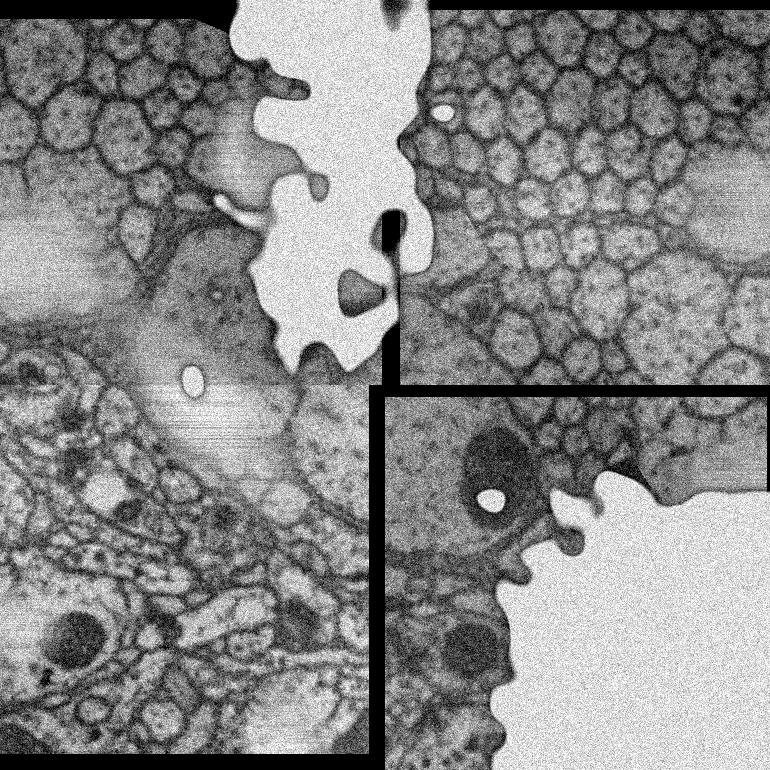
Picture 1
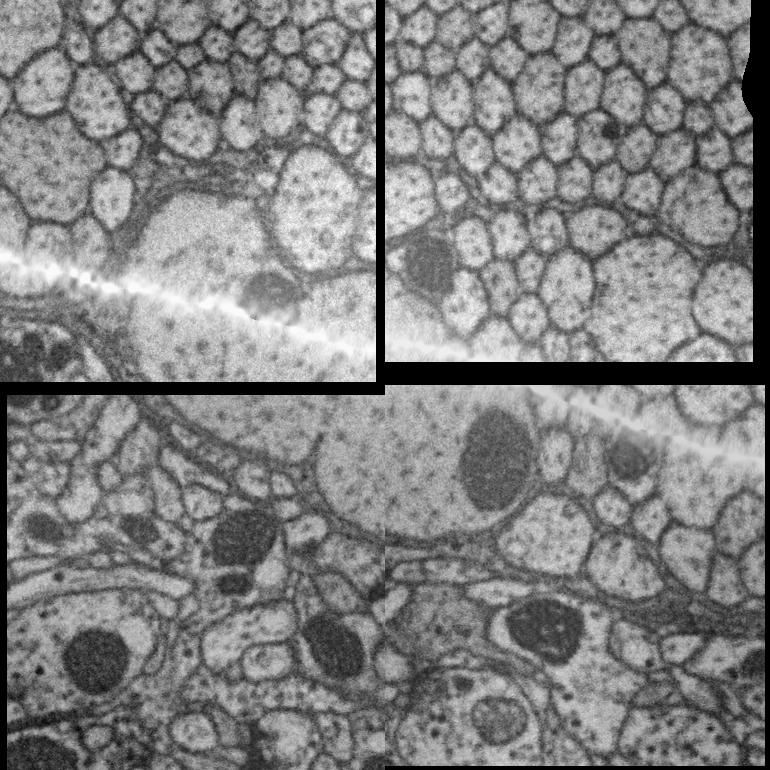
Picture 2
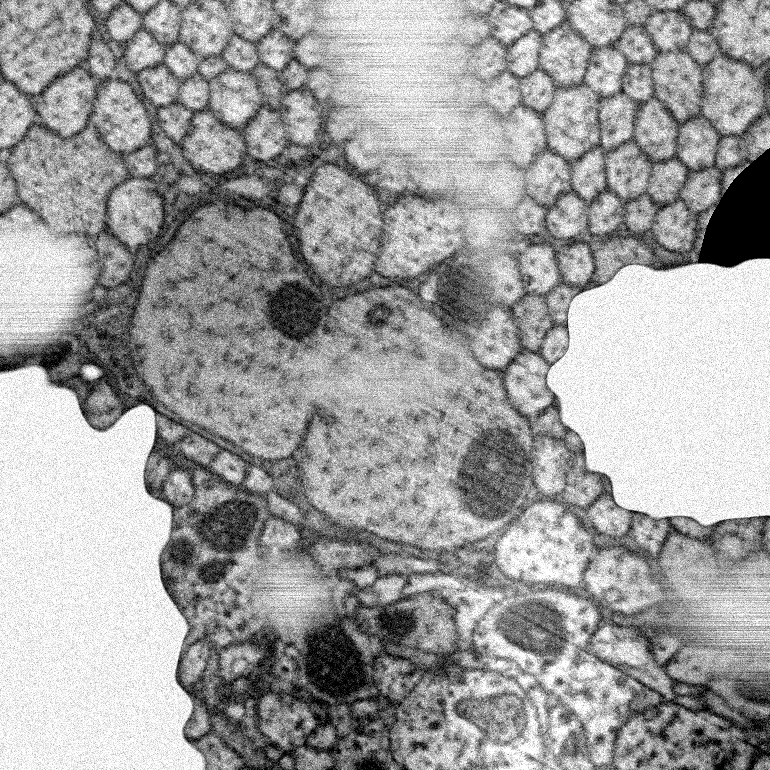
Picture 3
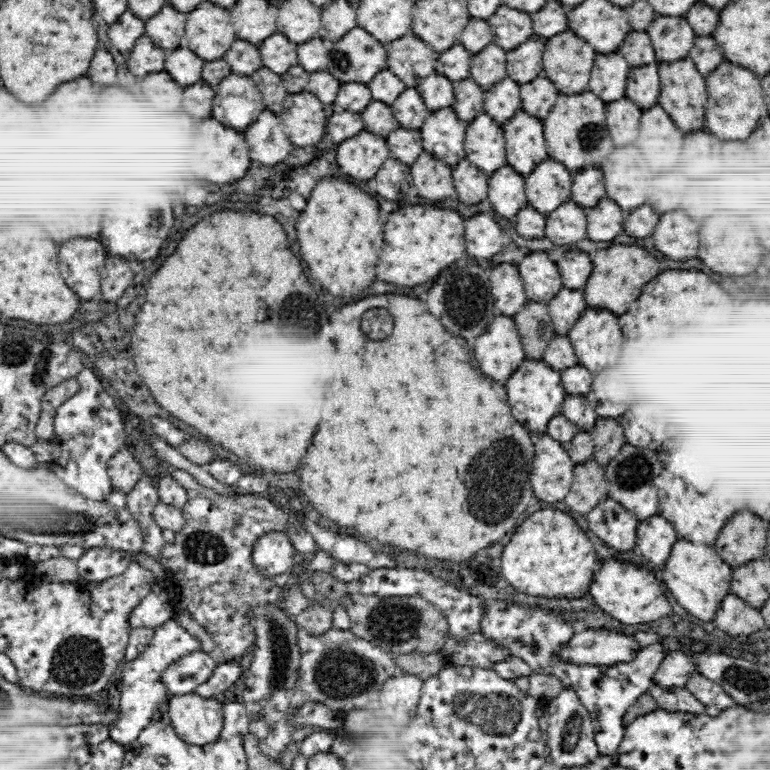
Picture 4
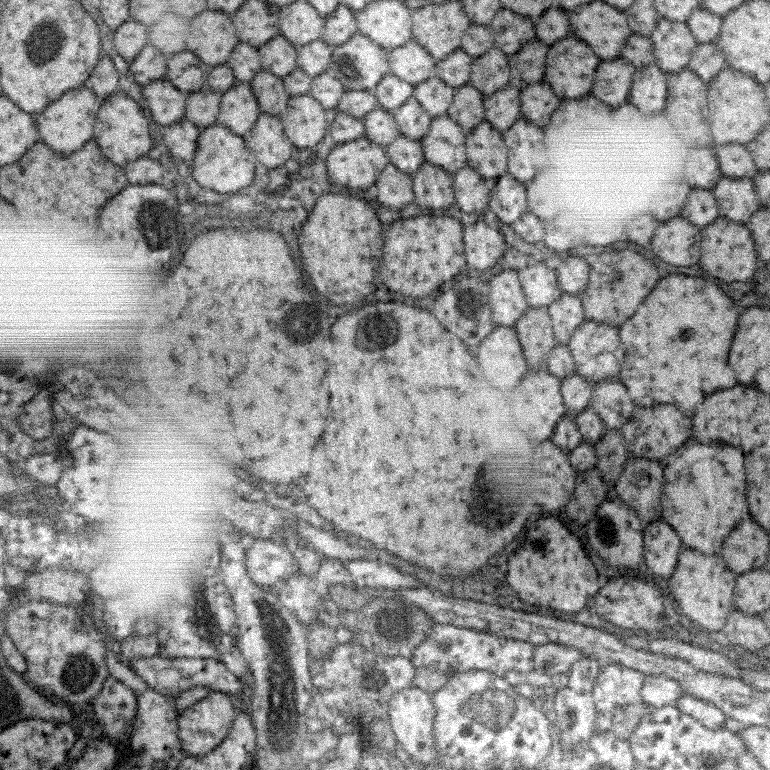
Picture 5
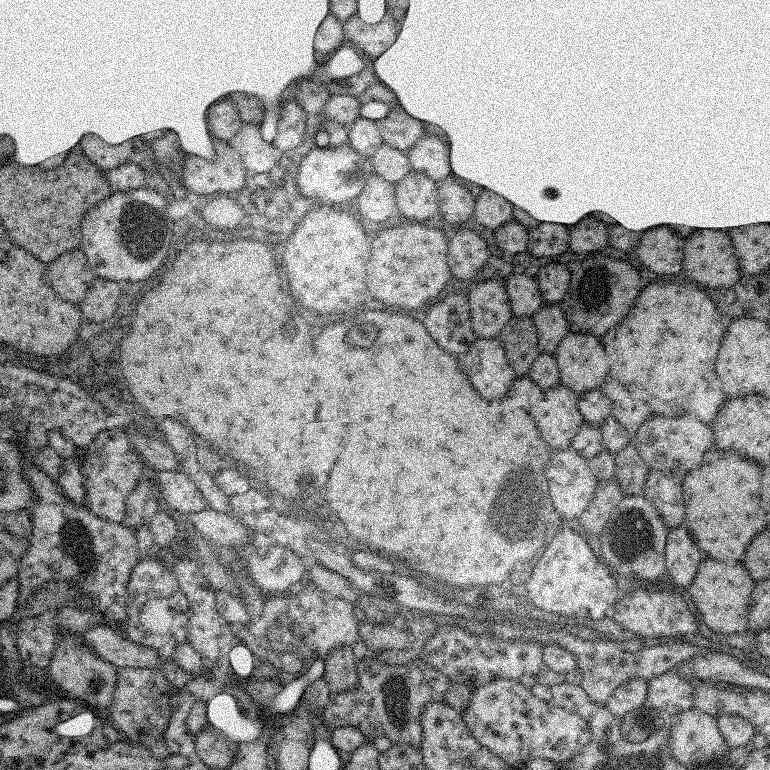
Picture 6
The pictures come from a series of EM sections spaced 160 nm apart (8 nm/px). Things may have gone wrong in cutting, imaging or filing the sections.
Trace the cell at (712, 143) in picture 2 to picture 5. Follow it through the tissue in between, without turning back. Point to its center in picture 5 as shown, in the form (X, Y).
(737, 200)

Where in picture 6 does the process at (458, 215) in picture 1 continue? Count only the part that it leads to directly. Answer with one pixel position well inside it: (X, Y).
(409, 267)

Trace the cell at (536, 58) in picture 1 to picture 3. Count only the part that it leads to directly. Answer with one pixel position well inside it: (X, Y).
(537, 90)

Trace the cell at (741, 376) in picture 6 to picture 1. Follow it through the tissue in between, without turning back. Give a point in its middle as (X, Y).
(761, 317)

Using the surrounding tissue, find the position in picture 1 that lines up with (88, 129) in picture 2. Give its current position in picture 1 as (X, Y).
(117, 170)

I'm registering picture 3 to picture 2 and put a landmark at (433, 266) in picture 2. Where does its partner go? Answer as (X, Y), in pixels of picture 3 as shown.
(462, 292)

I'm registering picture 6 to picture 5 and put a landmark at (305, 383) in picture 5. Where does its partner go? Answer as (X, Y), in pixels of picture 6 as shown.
(289, 384)

